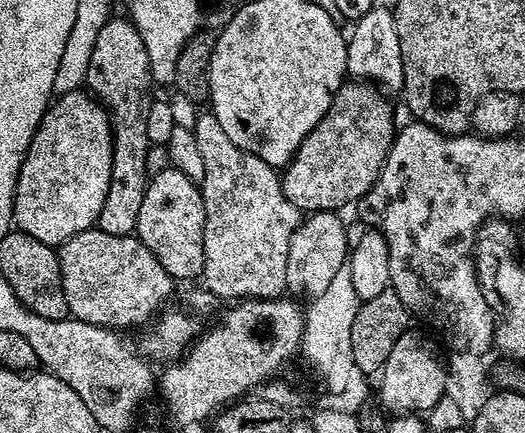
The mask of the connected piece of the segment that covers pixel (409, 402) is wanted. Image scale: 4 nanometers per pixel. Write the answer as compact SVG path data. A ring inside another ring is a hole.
M412 327L400 335L388 361L380 372L379 406L388 413L425 413L445 398L446 368L431 341L424 339L419 328Z

